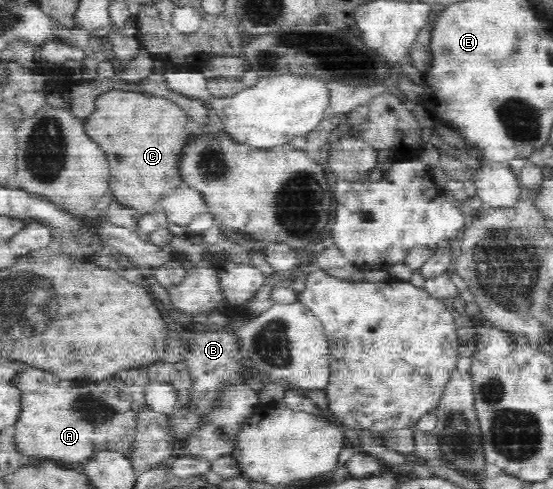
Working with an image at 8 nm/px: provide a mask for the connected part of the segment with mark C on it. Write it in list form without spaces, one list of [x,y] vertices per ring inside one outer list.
[[[110,89],[96,101],[96,111],[86,121],[88,135],[104,147],[112,181],[113,198],[139,214],[155,211],[157,202],[182,183],[180,161],[184,147],[195,137],[190,134],[190,116],[178,103],[162,95]]]

